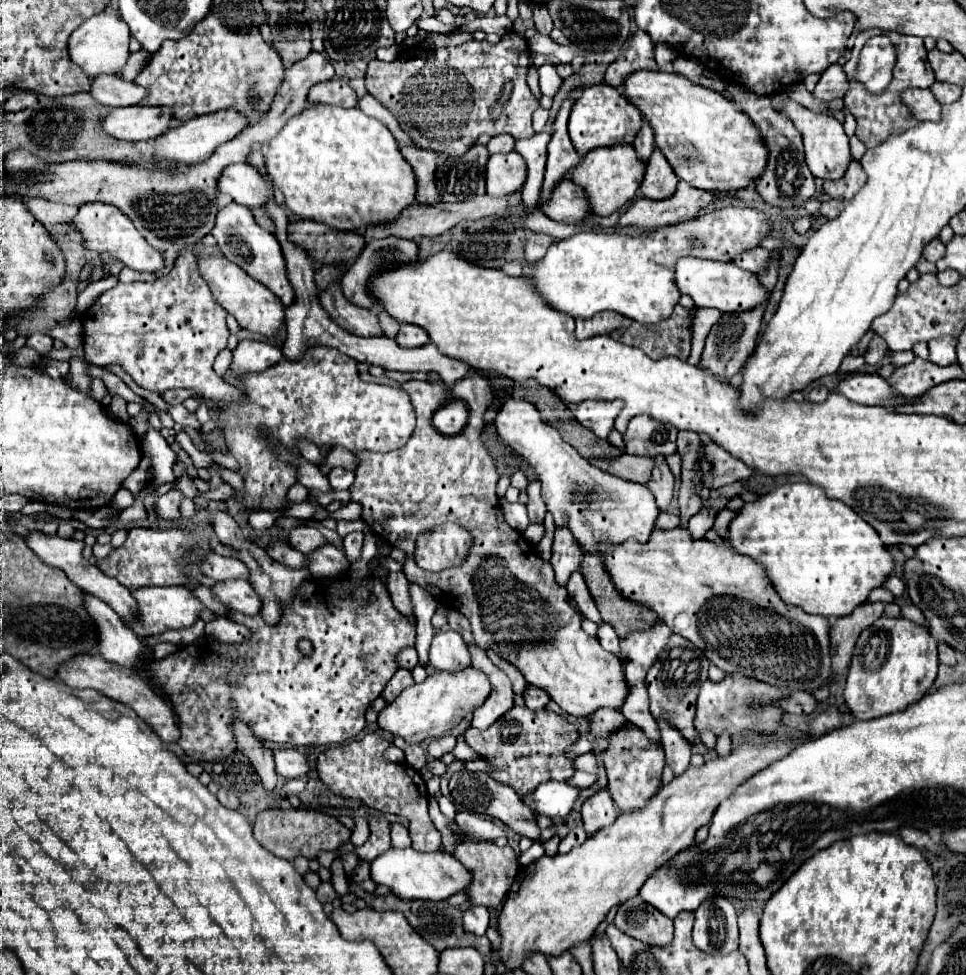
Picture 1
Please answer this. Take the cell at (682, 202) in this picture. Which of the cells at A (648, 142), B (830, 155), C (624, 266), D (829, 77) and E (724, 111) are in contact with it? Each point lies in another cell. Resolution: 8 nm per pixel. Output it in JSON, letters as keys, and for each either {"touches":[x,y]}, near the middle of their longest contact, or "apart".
{"A":"apart","B":"apart","C":{"touches":[679,222]},"D":"apart","E":{"touches":[696,187]}}

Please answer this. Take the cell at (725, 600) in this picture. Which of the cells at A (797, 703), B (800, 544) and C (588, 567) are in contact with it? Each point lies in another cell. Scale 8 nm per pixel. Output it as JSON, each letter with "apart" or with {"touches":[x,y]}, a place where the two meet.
{"A":{"touches":[802,690]},"B":{"touches":[774,585]},"C":{"touches":[622,595]}}

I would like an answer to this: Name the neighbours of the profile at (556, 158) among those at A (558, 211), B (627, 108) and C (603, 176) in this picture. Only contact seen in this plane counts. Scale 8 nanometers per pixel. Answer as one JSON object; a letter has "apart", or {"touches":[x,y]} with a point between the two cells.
{"A":{"touches":[552,192]},"B":{"touches":[567,128]},"C":{"touches":[576,165]}}

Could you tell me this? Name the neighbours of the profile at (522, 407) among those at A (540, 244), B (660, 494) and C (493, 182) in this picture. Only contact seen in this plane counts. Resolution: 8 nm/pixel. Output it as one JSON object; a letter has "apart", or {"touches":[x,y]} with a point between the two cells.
{"A":"apart","B":{"touches":[652,496]},"C":"apart"}

